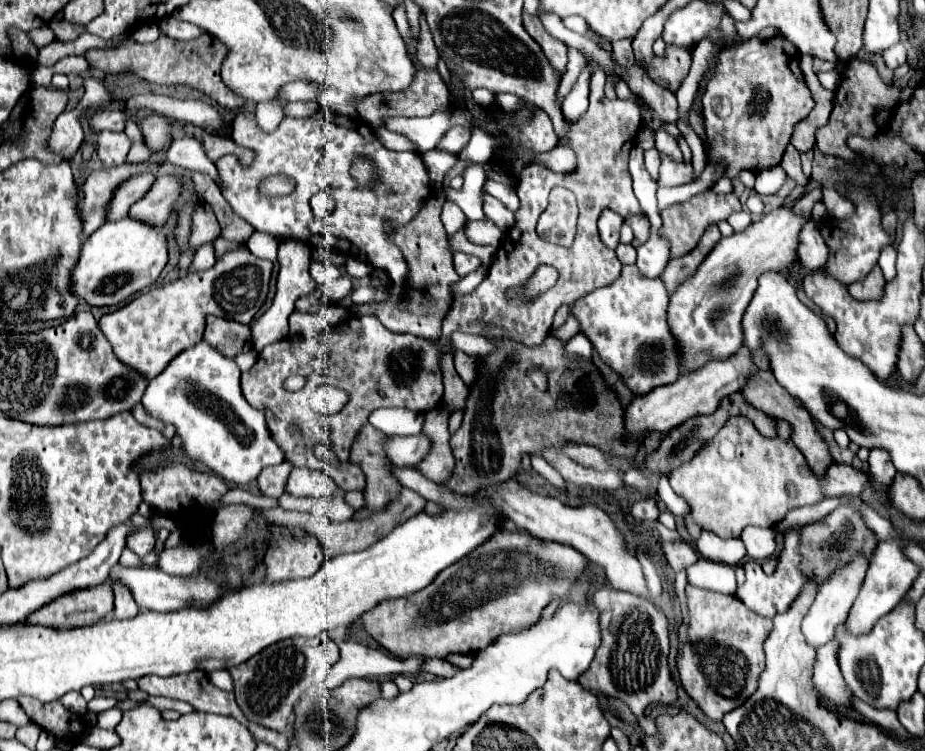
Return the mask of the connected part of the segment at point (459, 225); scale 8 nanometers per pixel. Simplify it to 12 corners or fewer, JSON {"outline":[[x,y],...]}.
{"outline":[[445,201],[440,217],[446,233],[463,229],[465,213]]}

